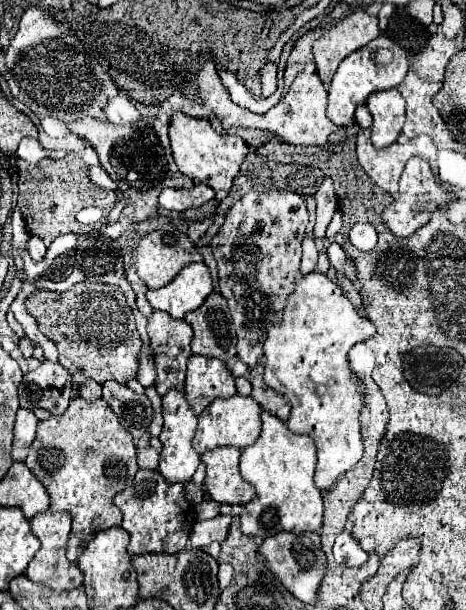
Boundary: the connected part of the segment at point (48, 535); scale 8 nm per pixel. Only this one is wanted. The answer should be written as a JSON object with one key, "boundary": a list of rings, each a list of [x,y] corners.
{"boundary":[[[45,511],[45,513],[35,515],[29,521],[29,527],[35,533],[35,537],[41,541],[41,549],[31,559],[25,575],[33,583],[45,583],[45,587],[53,587],[57,591],[69,591],[69,589],[81,587],[83,575],[81,575],[79,567],[73,565],[73,563],[69,563],[67,557],[65,557],[65,547],[67,547],[69,529],[71,529],[71,517],[67,513],[61,513],[61,511]]]}

